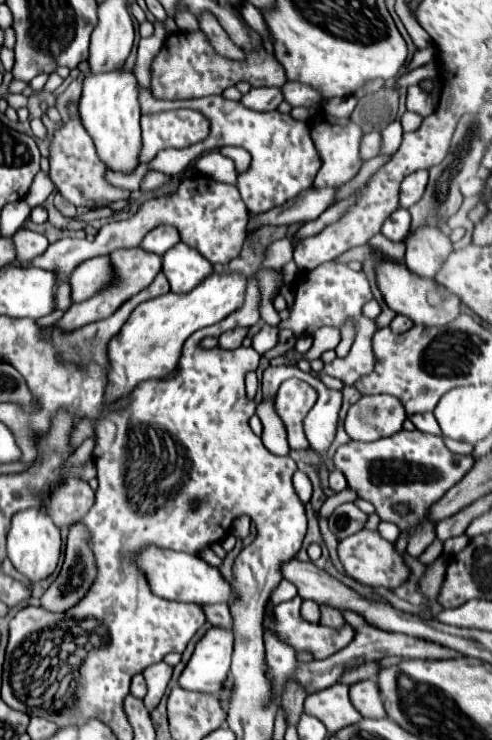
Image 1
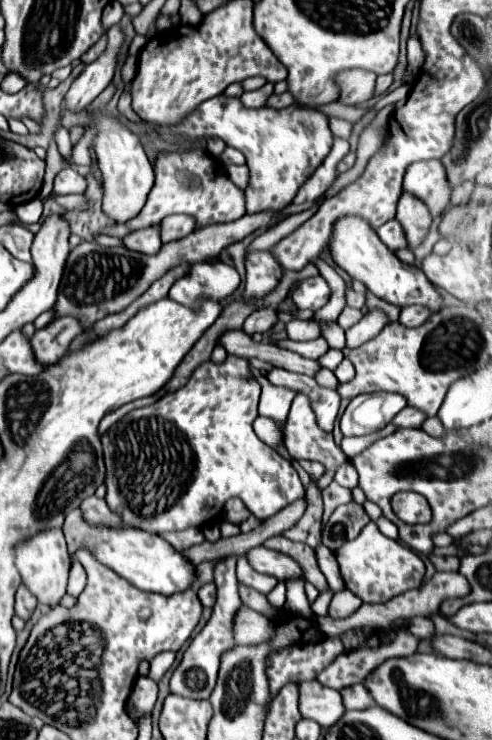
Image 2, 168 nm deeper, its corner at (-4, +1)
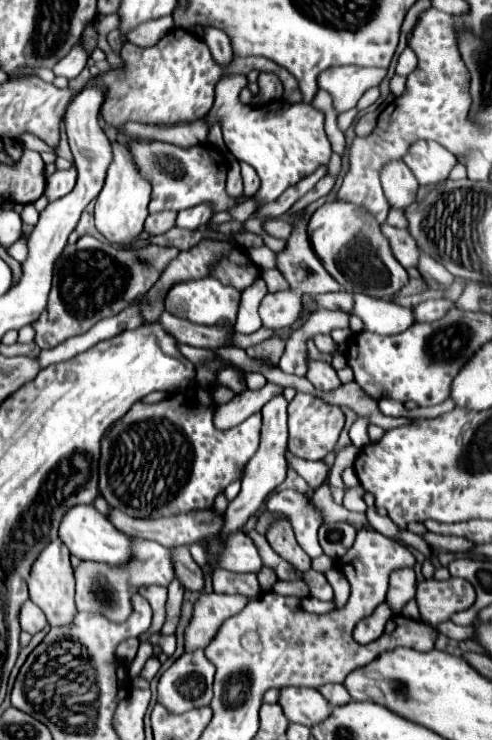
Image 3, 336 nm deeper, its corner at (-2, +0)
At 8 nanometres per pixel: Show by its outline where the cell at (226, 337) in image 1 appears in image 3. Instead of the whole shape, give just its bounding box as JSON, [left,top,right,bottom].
[259,289,303,331]

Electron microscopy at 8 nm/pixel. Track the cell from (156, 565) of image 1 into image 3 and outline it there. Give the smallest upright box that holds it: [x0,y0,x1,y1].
[59,505,131,565]

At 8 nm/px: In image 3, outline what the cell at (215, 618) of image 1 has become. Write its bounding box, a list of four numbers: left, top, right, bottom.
[171,547,203,591]

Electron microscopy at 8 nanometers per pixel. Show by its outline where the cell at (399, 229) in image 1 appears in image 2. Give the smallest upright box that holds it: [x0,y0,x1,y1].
[377,218,407,250]

